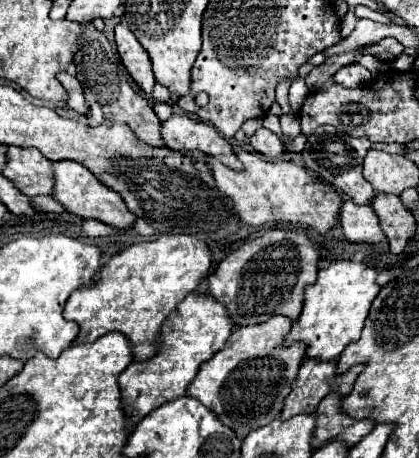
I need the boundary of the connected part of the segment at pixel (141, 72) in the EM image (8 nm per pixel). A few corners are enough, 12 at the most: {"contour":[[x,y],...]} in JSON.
{"contour":[[123,23],[115,27],[117,51],[133,81],[151,93],[151,59]]}

